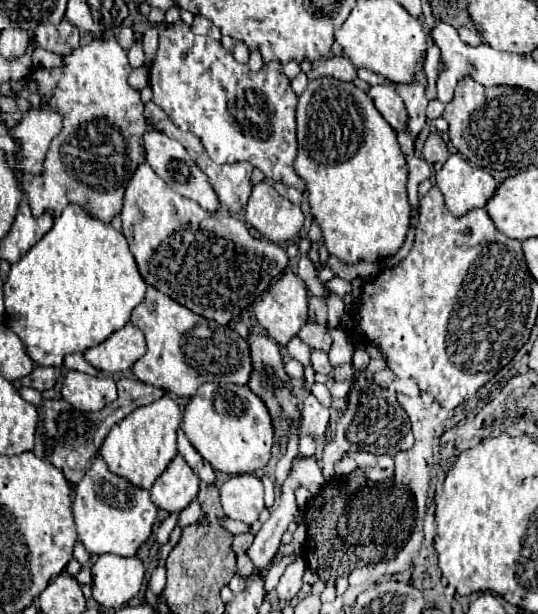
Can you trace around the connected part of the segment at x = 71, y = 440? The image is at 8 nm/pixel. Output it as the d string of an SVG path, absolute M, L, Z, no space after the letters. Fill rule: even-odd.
M127 378L119 380L117 388L119 388L119 398L99 412L77 412L65 400L43 400L39 404L41 424L39 424L37 434L35 434L33 454L41 460L51 462L55 468L59 468L71 486L75 486L85 476L93 458L99 454L105 436L109 434L109 430L115 424L119 424L135 408L151 404L157 398L161 398L163 394L167 394L163 388L159 392L157 386L151 386L151 384L145 384L139 380L127 380Z

